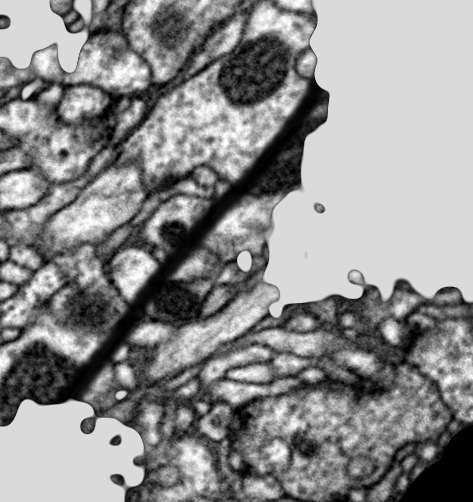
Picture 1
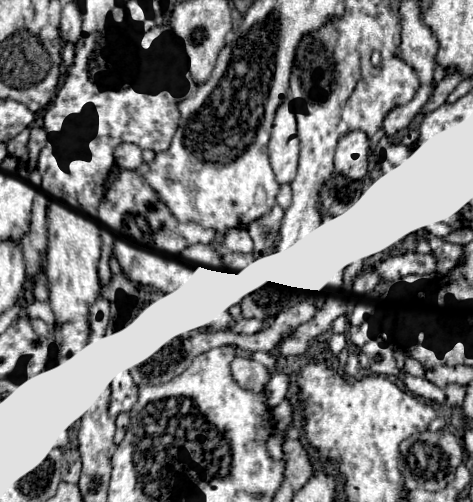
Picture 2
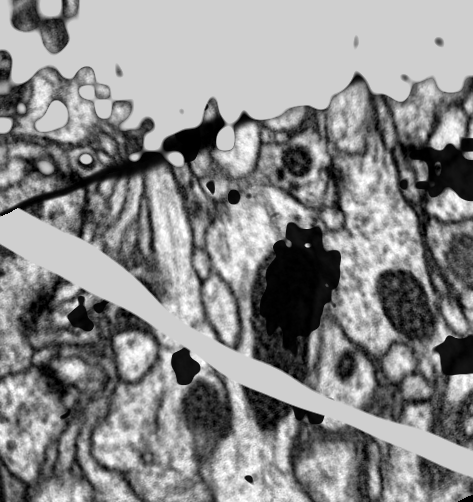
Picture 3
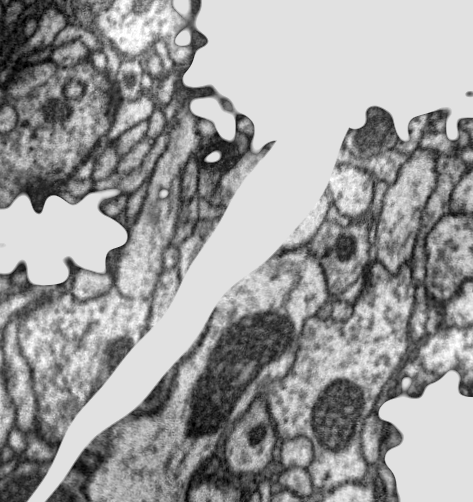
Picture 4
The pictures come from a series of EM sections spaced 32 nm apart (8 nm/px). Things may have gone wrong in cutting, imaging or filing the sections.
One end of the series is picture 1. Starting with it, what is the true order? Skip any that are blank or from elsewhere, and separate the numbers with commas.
1, 4, 3, 2

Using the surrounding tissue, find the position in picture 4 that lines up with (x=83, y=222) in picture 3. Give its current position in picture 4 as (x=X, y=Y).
(x=92, y=154)

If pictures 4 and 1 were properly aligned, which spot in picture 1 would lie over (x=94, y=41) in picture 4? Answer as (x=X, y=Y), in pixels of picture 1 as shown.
(x=233, y=479)

